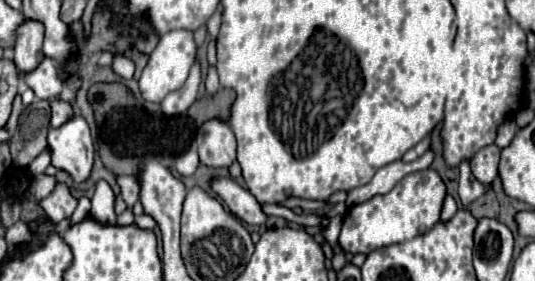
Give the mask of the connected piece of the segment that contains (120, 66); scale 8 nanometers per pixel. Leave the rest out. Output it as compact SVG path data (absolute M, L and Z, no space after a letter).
M115 56L111 66L113 66L113 72L115 72L117 76L121 76L121 78L125 78L125 80L131 80L131 78L133 78L133 72L135 72L133 60L129 60L129 58L125 58L125 56Z

